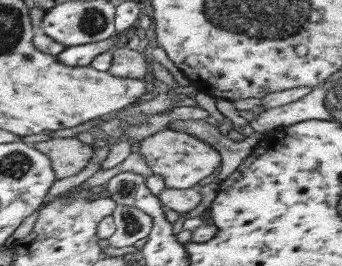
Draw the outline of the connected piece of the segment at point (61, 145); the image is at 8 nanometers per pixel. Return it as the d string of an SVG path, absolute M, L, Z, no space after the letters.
M76 138L49 139L32 145L36 151L49 158L56 180L75 175L90 161L93 145L85 145Z

